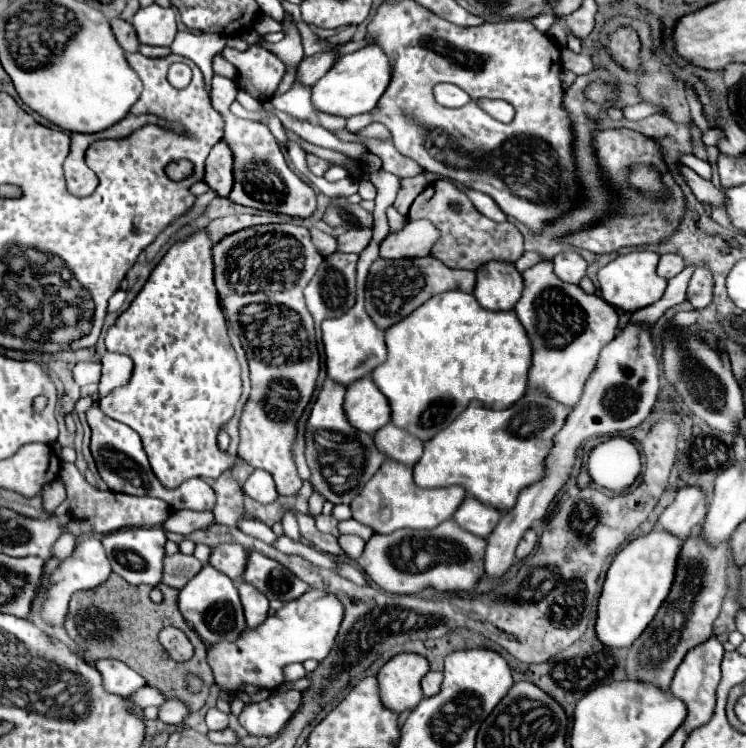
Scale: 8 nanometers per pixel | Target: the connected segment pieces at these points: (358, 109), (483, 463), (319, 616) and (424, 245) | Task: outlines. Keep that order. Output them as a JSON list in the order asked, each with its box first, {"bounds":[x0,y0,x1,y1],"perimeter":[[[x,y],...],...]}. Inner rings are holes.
[{"bounds":[312,46,390,118],"perimeter":[[[366,46],[354,54],[344,54],[334,62],[334,68],[312,86],[312,108],[330,116],[350,118],[354,114],[368,112],[376,106],[390,82],[390,62],[378,46]]]},{"bounds":[414,390,568,512],"perimeter":[[[528,390],[506,410],[488,410],[480,402],[472,402],[444,432],[424,444],[424,454],[414,464],[414,482],[422,488],[458,484],[482,504],[508,512],[514,508],[518,492],[542,478],[552,436],[562,428],[568,412],[536,390]]]},{"bounds":[206,590,342,692],"perimeter":[[[308,590],[294,602],[286,602],[274,616],[268,616],[258,628],[246,628],[234,642],[212,644],[206,660],[214,674],[214,686],[226,692],[236,692],[244,684],[274,690],[284,682],[284,666],[304,662],[308,658],[324,660],[330,652],[342,622],[342,602],[328,592]]]},{"bounds":[380,220,438,260],"perimeter":[[[428,220],[408,222],[400,232],[388,234],[380,242],[380,258],[398,260],[398,258],[420,258],[428,256],[430,248],[438,240],[438,230]]]}]

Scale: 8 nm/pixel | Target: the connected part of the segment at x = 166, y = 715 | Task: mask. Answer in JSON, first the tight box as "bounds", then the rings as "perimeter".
{"bounds":[158,700,188,724],"perimeter":[[[166,700],[166,704],[160,706],[158,720],[164,724],[180,724],[188,716],[188,708],[180,704],[180,700]]]}

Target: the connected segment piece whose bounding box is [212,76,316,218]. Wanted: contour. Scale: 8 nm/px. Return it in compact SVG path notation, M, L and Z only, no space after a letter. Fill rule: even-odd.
M214 76L212 80L212 106L224 118L224 142L230 146L234 156L234 188L230 192L230 200L242 206L282 212L288 216L308 218L316 210L316 194L314 190L302 182L286 164L276 138L270 134L268 126L256 120L244 120L230 112L230 102L236 98L236 86L232 80Z

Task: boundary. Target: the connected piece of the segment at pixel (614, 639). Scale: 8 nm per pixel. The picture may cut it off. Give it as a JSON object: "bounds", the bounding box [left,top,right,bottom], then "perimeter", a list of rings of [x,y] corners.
{"bounds":[594,528,682,648],"perimeter":[[[654,528],[650,534],[632,540],[616,554],[606,572],[602,594],[598,600],[598,618],[594,630],[602,644],[612,648],[628,648],[650,624],[670,592],[682,542],[682,538]]]}

